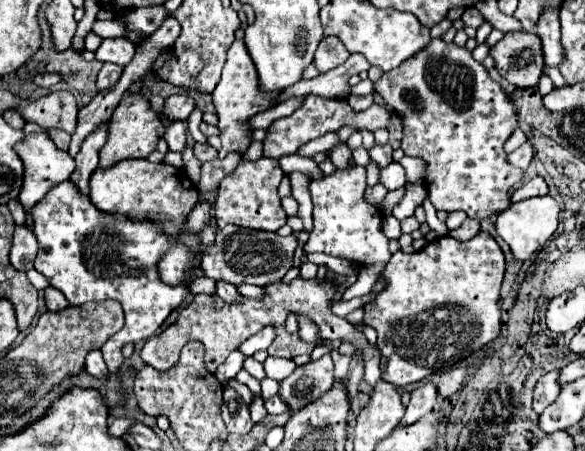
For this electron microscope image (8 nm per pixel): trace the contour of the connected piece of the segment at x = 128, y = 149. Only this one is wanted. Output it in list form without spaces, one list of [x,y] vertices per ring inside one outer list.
[[[140,92],[128,94],[116,106],[110,118],[110,136],[100,150],[100,166],[112,166],[122,158],[146,158],[160,140],[160,114],[152,108],[150,100]]]

